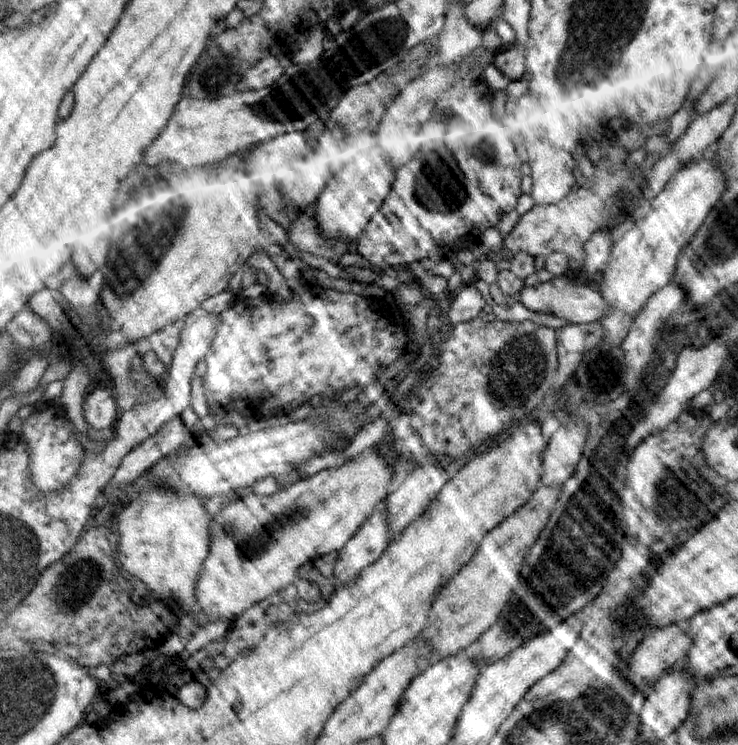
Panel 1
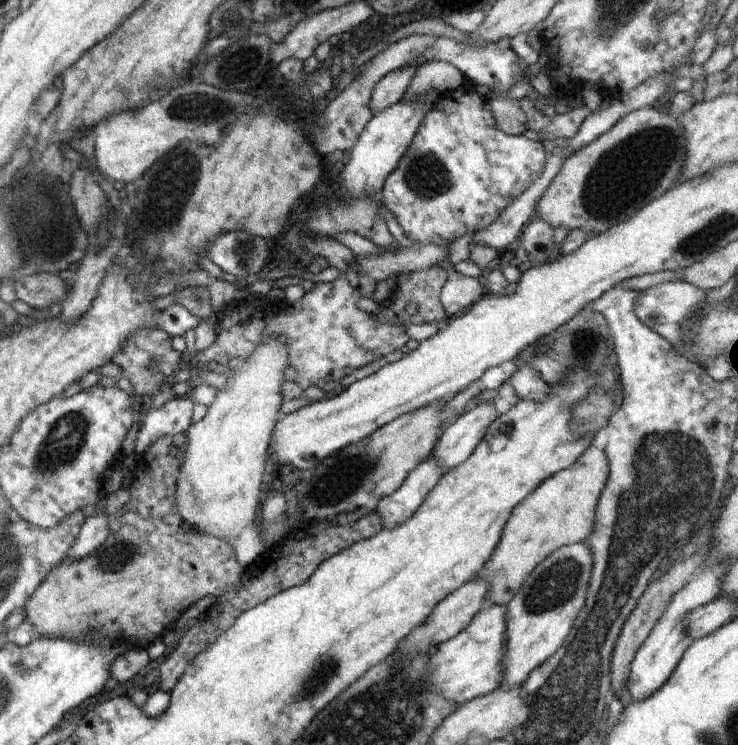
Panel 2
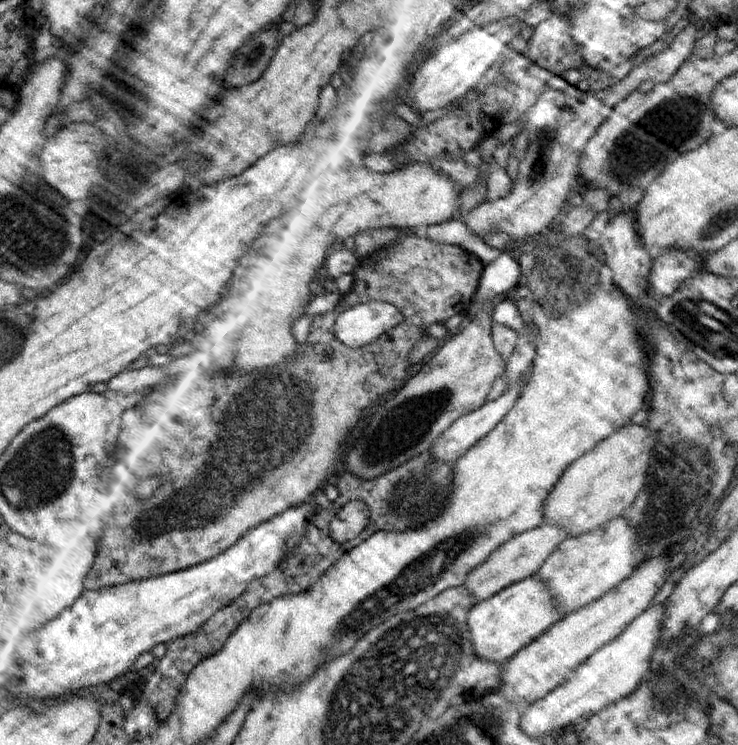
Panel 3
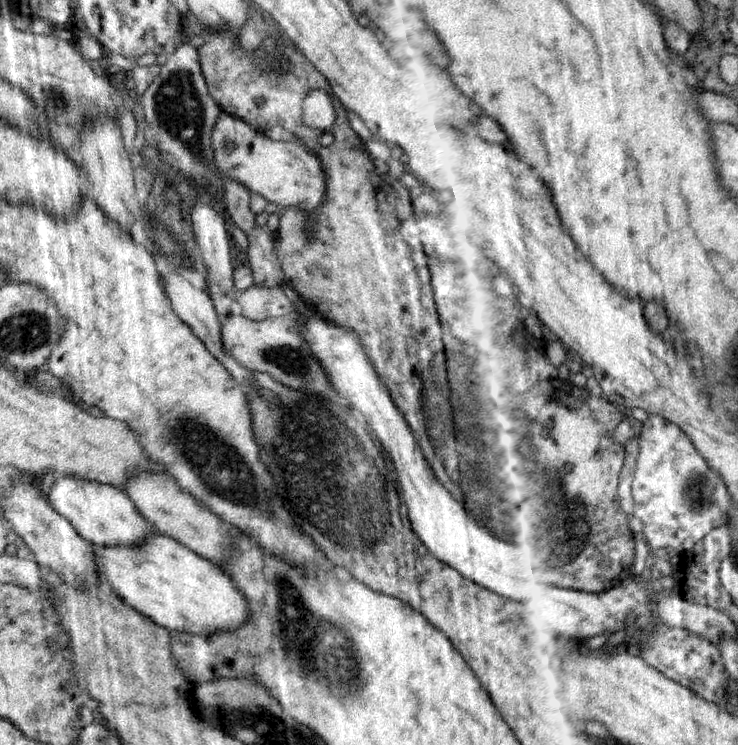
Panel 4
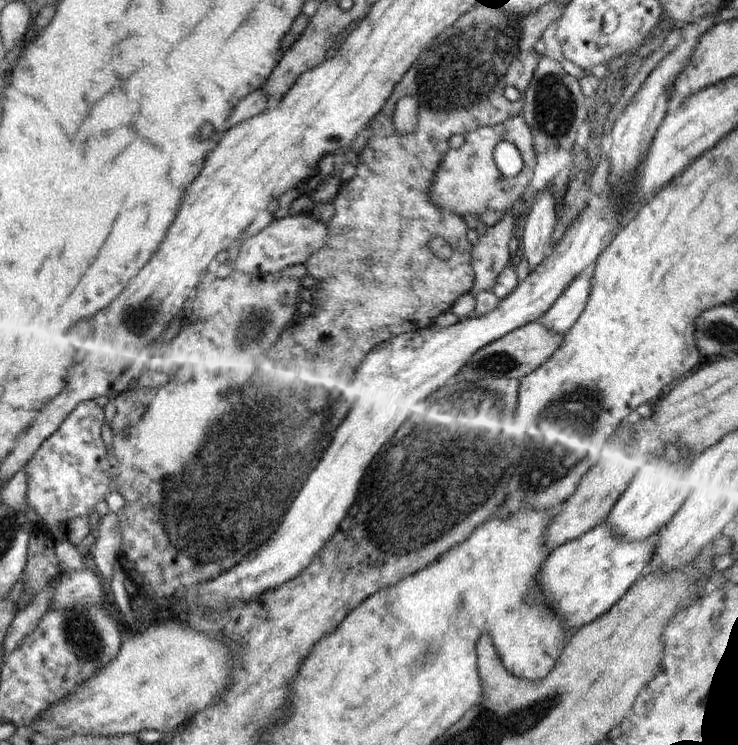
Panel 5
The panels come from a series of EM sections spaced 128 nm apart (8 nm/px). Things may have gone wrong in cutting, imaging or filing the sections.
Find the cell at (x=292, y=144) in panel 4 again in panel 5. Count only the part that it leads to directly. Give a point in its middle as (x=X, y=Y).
(x=472, y=179)

